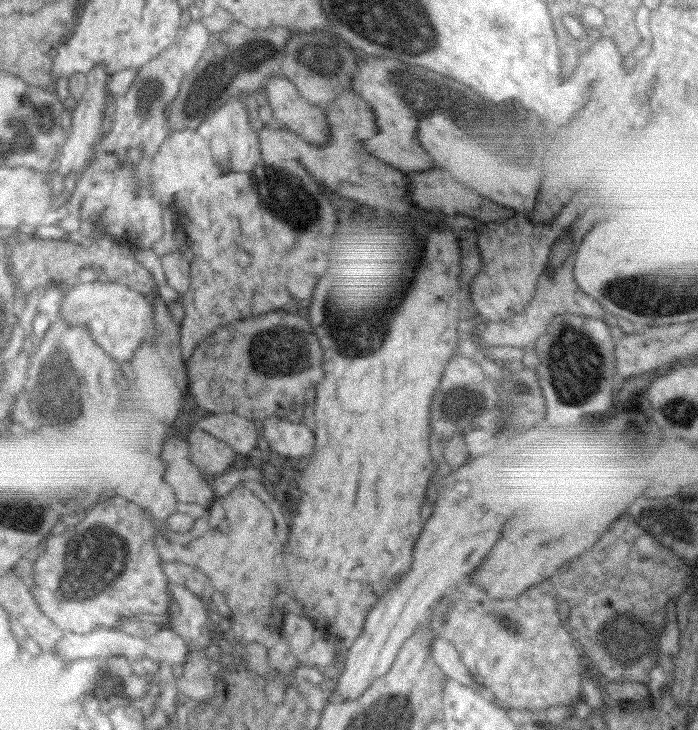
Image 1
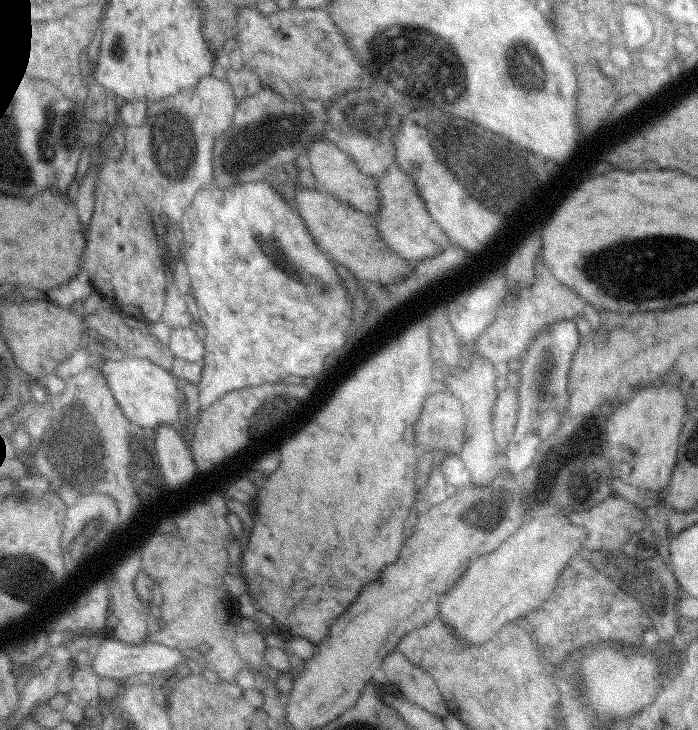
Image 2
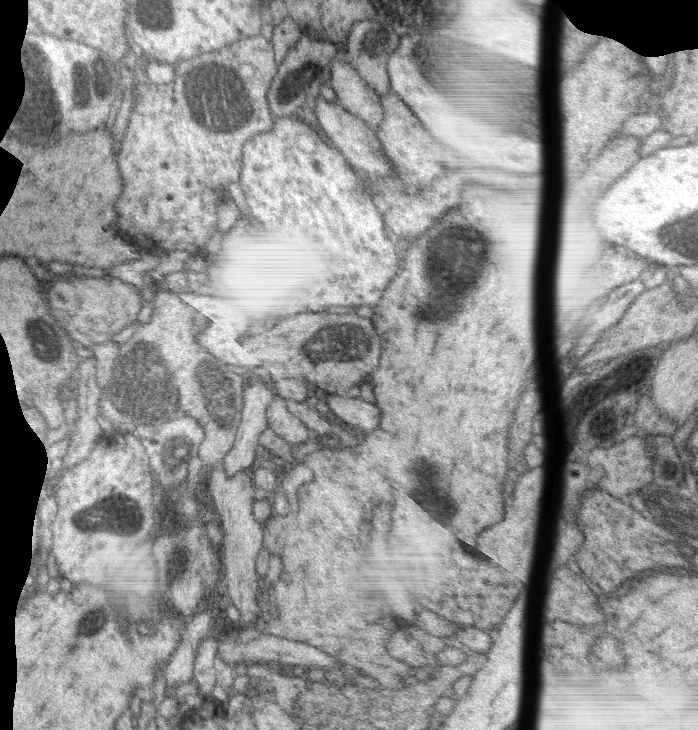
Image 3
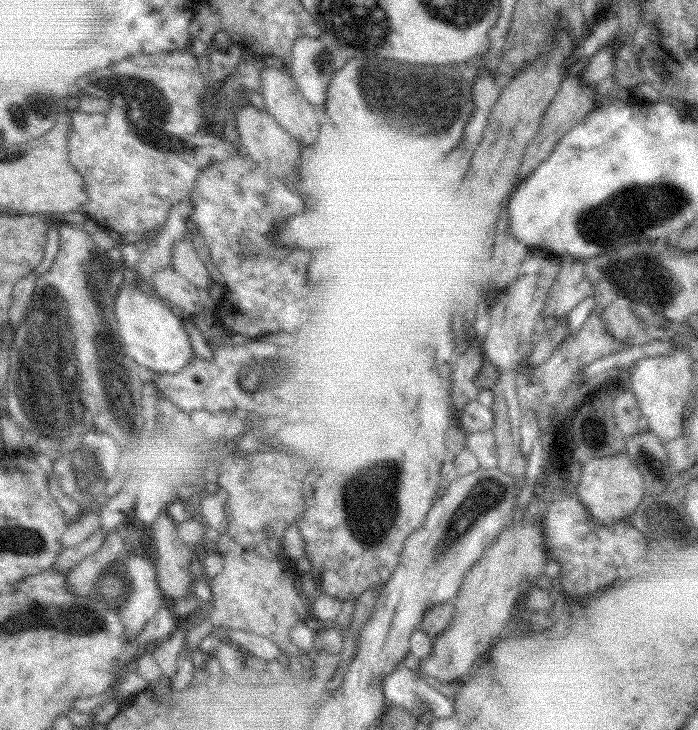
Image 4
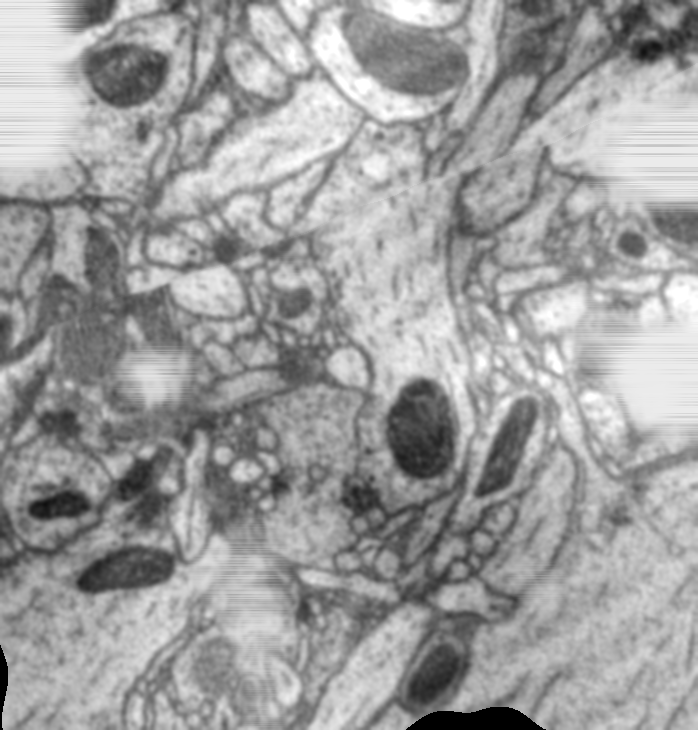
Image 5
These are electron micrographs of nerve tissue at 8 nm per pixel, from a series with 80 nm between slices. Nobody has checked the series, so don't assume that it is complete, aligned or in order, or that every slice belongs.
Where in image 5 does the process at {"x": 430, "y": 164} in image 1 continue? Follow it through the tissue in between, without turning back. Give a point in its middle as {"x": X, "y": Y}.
{"x": 317, "y": 124}

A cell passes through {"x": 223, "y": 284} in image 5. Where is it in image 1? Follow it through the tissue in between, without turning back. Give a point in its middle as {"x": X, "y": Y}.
{"x": 119, "y": 318}

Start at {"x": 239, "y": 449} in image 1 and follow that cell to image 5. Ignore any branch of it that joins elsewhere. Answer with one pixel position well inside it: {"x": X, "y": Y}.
{"x": 256, "y": 351}

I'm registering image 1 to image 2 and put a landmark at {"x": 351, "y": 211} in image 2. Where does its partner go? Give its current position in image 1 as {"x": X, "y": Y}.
{"x": 297, "y": 138}

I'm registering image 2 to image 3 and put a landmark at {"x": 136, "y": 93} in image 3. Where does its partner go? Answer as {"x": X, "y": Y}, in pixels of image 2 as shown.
{"x": 104, "y": 143}

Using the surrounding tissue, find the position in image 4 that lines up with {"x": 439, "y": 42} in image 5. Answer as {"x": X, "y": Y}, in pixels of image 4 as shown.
{"x": 445, "y": 76}

